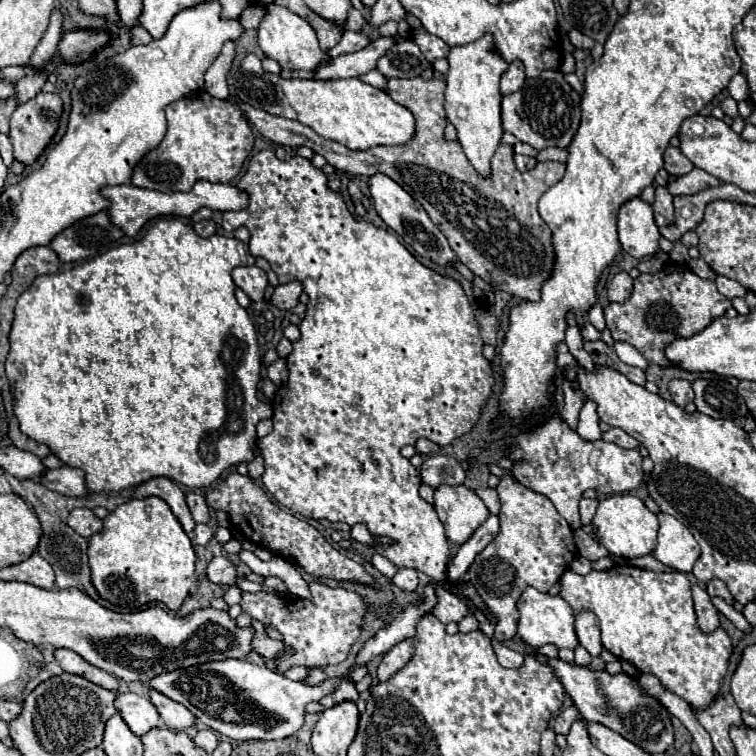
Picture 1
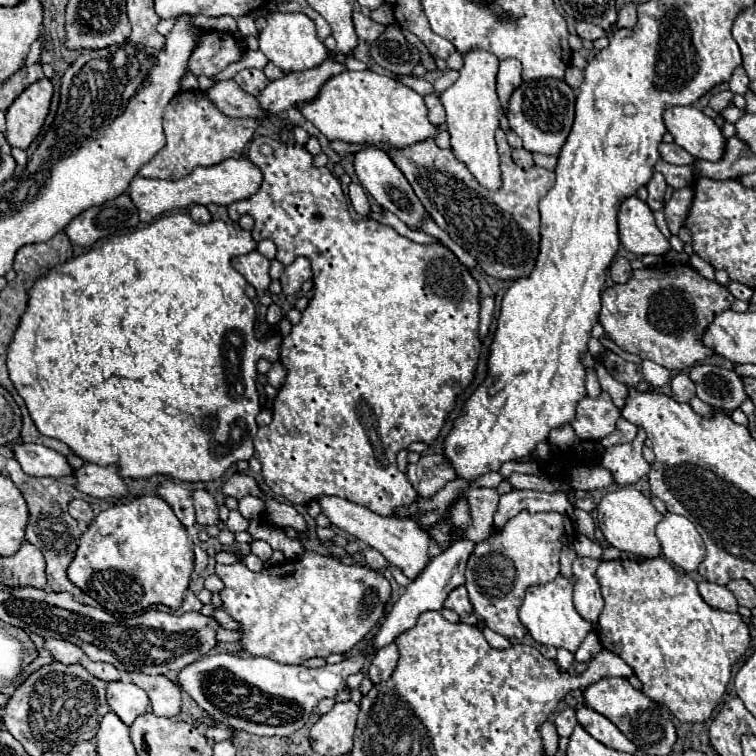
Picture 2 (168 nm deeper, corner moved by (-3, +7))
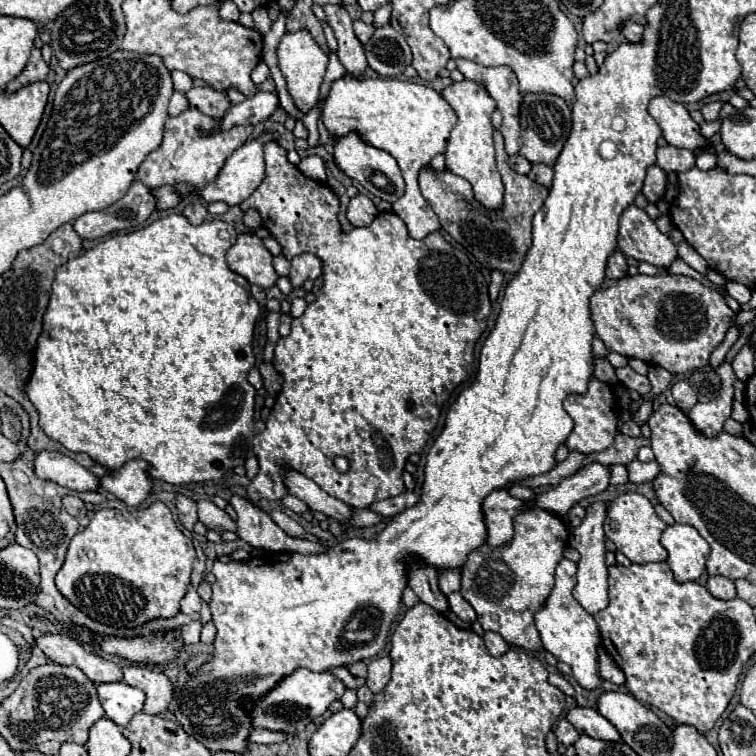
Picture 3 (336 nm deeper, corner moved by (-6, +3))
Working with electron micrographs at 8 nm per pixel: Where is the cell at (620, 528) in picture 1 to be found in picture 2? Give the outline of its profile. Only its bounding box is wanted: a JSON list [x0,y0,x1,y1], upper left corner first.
[597,488,661,558]

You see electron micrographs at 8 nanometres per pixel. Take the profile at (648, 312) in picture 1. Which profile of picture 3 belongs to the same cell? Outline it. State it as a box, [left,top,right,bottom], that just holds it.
[590,274,736,374]

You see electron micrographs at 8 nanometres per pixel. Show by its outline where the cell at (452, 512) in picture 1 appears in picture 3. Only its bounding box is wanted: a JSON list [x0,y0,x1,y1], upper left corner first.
[482,488,524,546]

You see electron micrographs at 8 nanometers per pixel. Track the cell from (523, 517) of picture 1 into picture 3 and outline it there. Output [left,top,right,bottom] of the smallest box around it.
[460,508,570,650]

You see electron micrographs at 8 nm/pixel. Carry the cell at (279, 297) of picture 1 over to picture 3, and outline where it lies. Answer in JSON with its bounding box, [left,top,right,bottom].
[290,254,322,288]

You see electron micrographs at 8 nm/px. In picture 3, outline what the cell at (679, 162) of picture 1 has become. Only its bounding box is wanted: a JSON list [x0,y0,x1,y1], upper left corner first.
[656,146,696,174]

